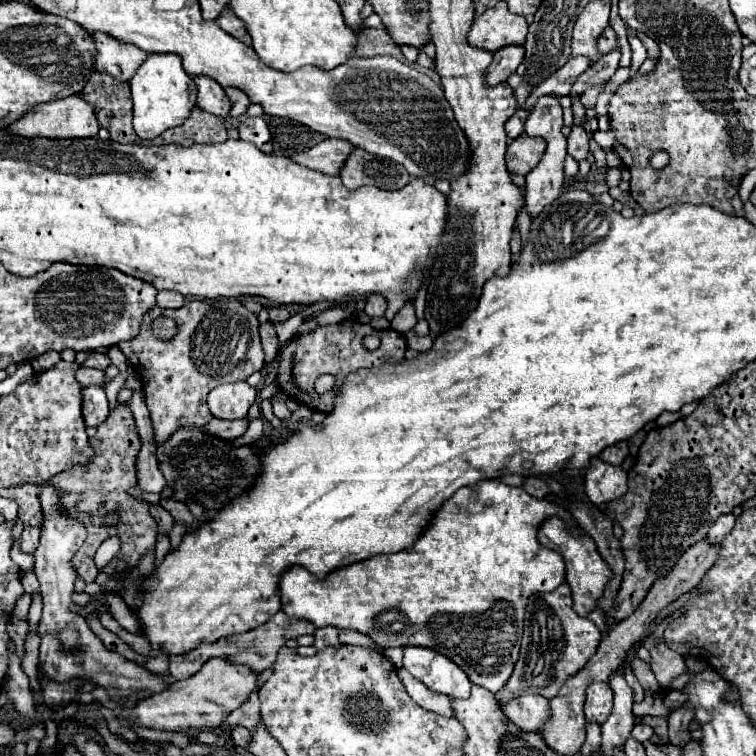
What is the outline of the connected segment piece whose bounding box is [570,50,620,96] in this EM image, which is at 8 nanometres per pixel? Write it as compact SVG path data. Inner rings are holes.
M612 50L608 54L602 54L600 60L590 66L590 70L586 70L584 74L578 76L578 80L572 84L570 96L572 94L580 96L586 90L586 86L596 86L596 84L602 84L608 78L612 78L612 74L618 68L618 62L620 62L620 50Z

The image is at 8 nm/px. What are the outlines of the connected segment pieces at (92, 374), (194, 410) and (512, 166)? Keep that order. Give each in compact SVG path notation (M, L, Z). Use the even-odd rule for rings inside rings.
M80 366L76 372L76 378L82 386L90 386L90 384L104 384L104 370L96 370L96 368L84 368Z
M222 298L220 302L186 300L178 310L154 306L144 314L140 334L132 340L120 342L118 348L142 380L146 406L150 410L154 436L158 442L170 438L178 426L206 426L214 418L206 404L208 392L226 382L246 380L252 372L258 372L264 366L258 318L236 298ZM156 316L174 318L178 324L178 334L172 340L164 342L152 336L150 324Z
M528 134L518 136L508 144L508 150L506 150L508 170L526 176L532 168L538 166L544 150L546 150L546 142L542 142L542 138L534 138Z

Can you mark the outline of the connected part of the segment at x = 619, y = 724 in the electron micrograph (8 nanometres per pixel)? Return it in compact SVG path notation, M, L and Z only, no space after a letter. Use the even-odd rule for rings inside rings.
M612 670L610 688L614 690L614 708L608 716L608 720L602 724L602 752L610 754L614 746L622 748L626 738L632 732L634 726L634 714L632 714L632 704L634 704L634 692L626 684L622 670Z

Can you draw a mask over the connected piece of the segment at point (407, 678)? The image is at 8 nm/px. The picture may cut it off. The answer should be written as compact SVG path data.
M404 668L398 670L398 678L402 680L406 692L410 694L410 698L420 704L422 708L426 710L432 710L432 712L438 712L442 716L454 716L452 714L452 706L448 702L448 698L444 694L434 694L434 690L428 690L428 686L420 684L416 678L412 678Z

